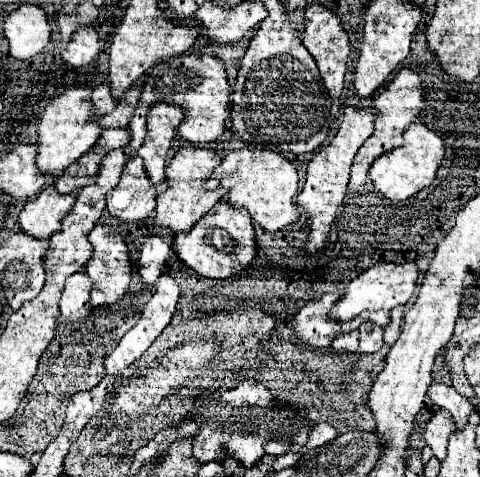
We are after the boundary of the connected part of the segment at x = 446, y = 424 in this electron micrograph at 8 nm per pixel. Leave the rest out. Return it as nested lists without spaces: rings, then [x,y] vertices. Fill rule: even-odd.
[[[437,410],[433,418],[425,426],[425,444],[433,450],[433,454],[443,460],[447,450],[447,440],[455,432],[455,422],[447,410]]]

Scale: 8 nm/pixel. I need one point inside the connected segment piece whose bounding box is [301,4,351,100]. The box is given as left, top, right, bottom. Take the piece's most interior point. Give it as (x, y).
(324, 37)

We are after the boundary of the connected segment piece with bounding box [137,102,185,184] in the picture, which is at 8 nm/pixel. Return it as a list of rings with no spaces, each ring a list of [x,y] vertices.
[[[165,102],[151,104],[151,110],[147,114],[147,136],[137,154],[145,160],[145,170],[153,184],[165,180],[167,152],[171,148],[171,140],[177,136],[177,126],[183,122],[183,118],[185,114],[179,106],[169,106]]]

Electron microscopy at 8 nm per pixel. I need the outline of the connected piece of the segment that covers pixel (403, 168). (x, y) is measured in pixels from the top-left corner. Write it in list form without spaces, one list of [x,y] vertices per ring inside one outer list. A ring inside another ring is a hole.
[[[413,122],[405,130],[405,146],[389,150],[387,154],[381,154],[373,162],[369,176],[371,176],[373,184],[377,186],[377,190],[385,198],[395,202],[406,201],[407,198],[411,198],[419,190],[427,188],[435,180],[435,174],[441,166],[443,156],[445,156],[443,138],[435,130],[431,130],[429,126],[425,126],[421,122]]]

